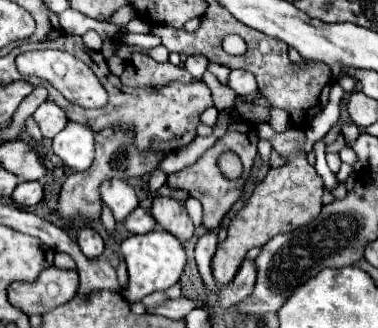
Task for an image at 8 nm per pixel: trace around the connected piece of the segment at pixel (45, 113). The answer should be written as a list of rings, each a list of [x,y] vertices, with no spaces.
[[[44,102],[36,112],[34,112],[34,120],[38,122],[38,126],[44,138],[54,138],[66,124],[68,124],[68,116],[66,112],[52,102]]]

